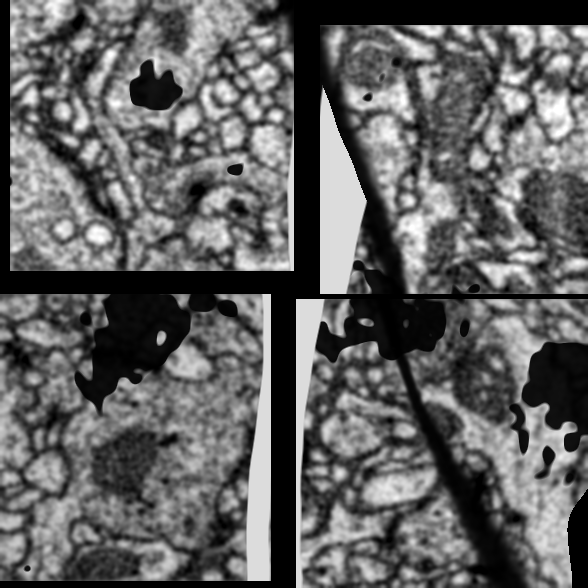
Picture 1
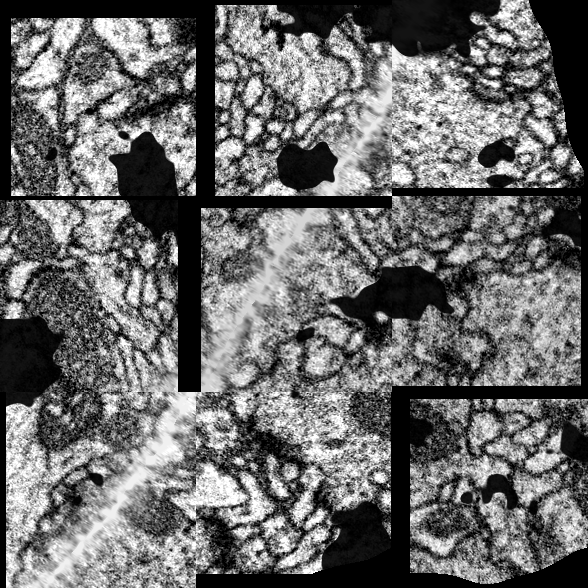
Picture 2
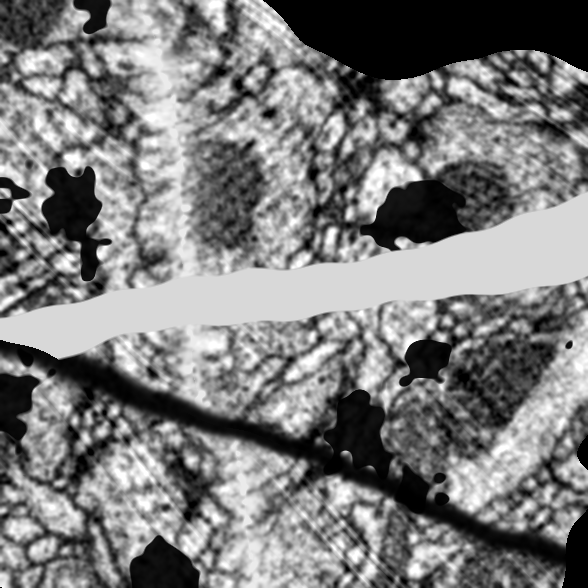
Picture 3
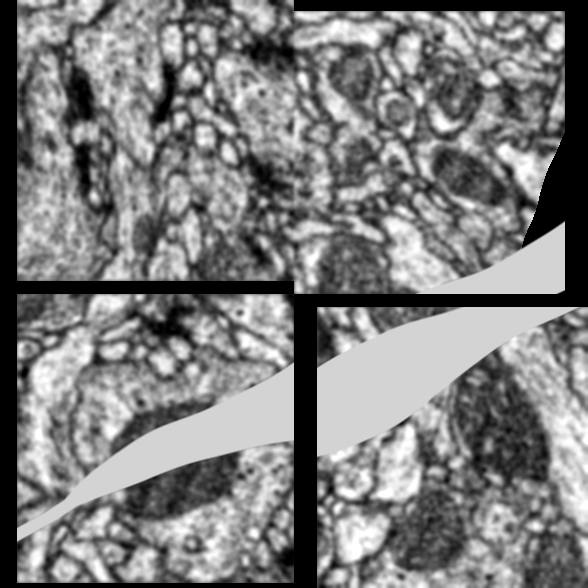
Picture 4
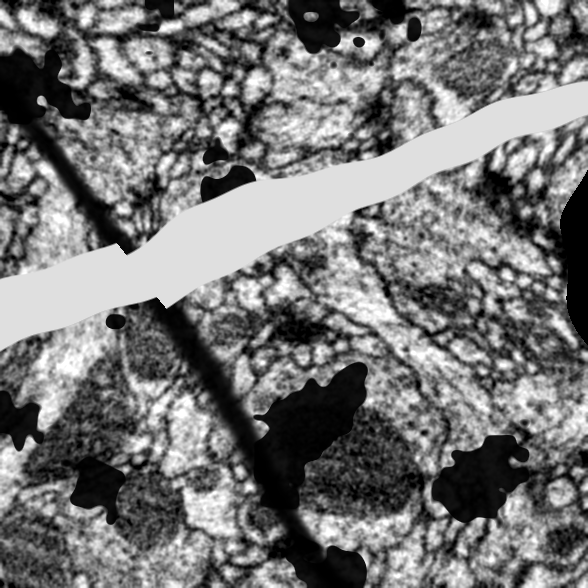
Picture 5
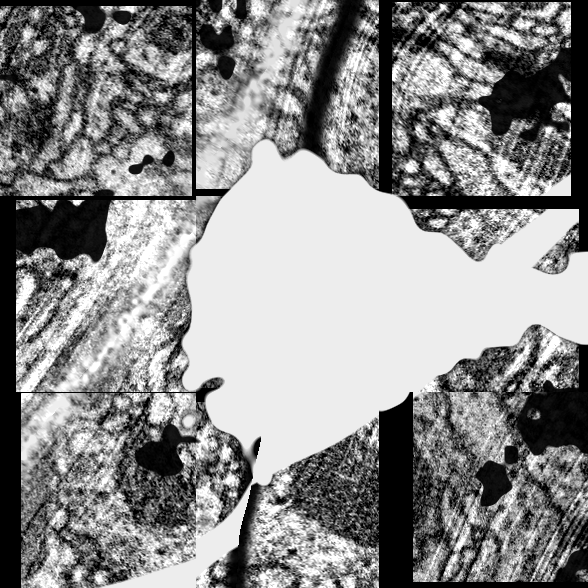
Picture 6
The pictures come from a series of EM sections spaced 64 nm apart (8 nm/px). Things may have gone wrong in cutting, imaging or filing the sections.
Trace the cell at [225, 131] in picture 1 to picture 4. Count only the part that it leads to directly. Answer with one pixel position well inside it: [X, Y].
[190, 77]

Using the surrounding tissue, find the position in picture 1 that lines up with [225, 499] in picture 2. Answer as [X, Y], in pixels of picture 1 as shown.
[372, 507]

